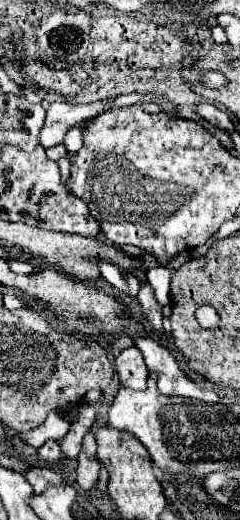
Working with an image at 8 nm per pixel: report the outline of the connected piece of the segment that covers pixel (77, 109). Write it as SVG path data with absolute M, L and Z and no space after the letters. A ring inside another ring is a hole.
M112 99L94 101L88 105L70 105L62 101L54 101L46 113L46 125L40 133L42 147L54 147L64 141L66 133L74 127L80 127L84 121L94 119L110 109Z

